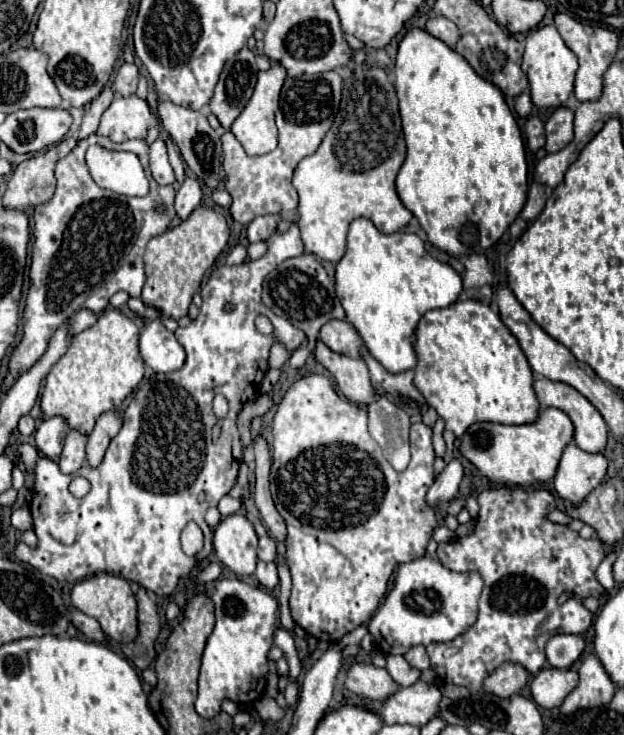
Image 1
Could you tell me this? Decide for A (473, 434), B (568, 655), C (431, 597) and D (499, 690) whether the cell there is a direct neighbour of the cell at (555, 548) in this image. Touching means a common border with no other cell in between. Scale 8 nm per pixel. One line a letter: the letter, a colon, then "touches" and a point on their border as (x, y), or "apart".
A: touches (518, 485)
B: touches (566, 633)
C: touches (477, 601)
D: touches (504, 662)

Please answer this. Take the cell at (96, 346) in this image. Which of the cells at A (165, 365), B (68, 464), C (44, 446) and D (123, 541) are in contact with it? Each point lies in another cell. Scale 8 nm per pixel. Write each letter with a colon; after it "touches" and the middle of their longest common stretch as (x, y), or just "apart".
A: touches (140, 352)
B: touches (79, 431)
C: touches (61, 418)
D: touches (137, 385)

